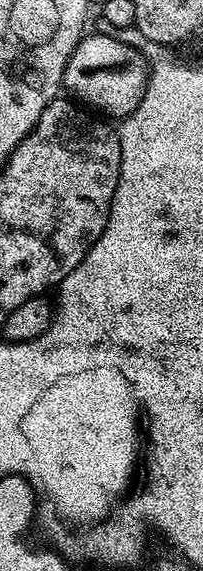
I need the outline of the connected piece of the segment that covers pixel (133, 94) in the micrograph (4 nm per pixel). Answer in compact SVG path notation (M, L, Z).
M84 34L77 49L73 49L73 57L69 59L69 65L63 74L63 87L71 90L70 94L80 104L112 120L122 121L129 113L133 113L133 109L137 109L137 105L141 105L141 97L145 97L149 63L146 58L143 60L141 52L123 40L126 38L106 34Z

